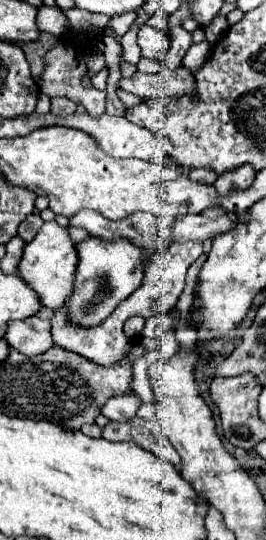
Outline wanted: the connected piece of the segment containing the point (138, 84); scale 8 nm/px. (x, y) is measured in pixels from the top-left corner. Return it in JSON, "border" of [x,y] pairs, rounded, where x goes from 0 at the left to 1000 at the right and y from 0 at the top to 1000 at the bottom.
{"border":[[[699,124],[609,135],[504,135],[489,146],[451,146],[451,161],[534,183],[632,183],[737,169],[729,143]]]}

